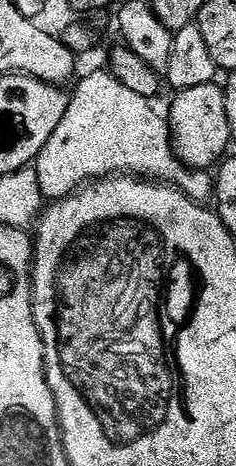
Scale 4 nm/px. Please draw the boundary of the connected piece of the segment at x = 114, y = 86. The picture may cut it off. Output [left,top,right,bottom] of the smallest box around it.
[32,68,214,203]

